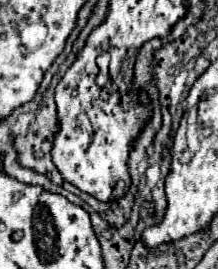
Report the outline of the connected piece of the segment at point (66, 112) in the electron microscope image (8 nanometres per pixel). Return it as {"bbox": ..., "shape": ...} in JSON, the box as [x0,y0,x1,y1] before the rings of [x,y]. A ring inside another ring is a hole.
{"bbox":[50,44,152,202],"shape":[[[84,44],[84,48],[78,50],[74,64],[66,70],[56,86],[54,102],[58,112],[58,130],[54,134],[50,154],[64,180],[82,192],[92,194],[100,202],[110,202],[120,199],[127,190],[125,184],[130,184],[128,156],[132,152],[134,140],[152,116],[152,106],[148,104],[146,96],[144,104],[140,104],[140,110],[130,110],[136,104],[137,96],[132,93],[130,83],[122,78],[118,80],[118,86],[110,82],[110,86],[100,88],[96,84],[98,54],[100,44]],[[82,112],[86,114],[86,120],[80,120]]]}

